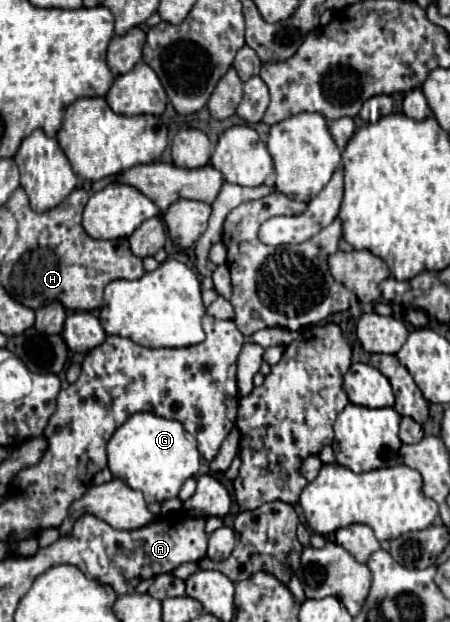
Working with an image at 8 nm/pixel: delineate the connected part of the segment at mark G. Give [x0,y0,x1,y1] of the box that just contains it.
[108,412,200,502]

